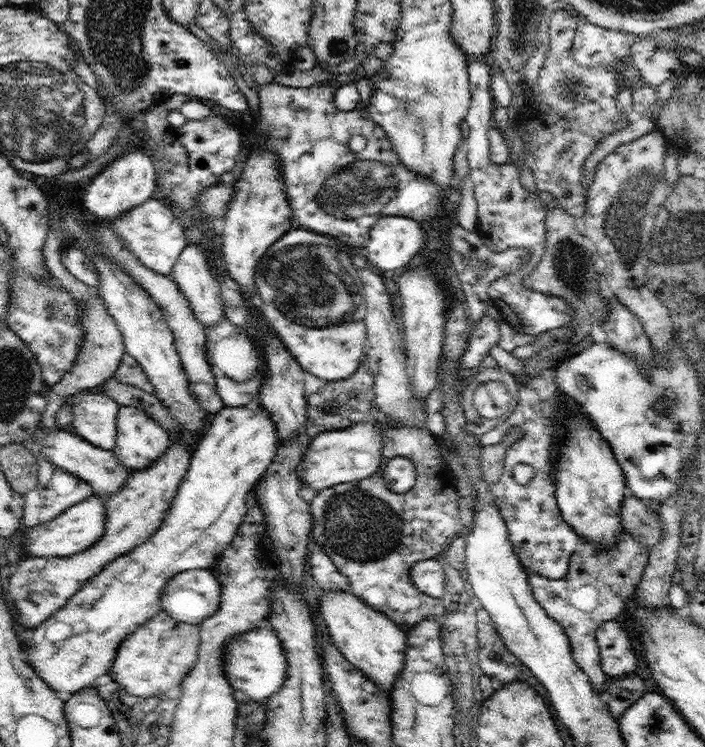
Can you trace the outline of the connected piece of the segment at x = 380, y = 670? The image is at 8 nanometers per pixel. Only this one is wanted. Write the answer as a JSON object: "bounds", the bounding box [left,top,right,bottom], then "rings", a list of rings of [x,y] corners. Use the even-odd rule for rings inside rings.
{"bounds":[319,591,406,695],"rings":[[[324,591],[320,596],[319,615],[324,618],[331,642],[355,668],[364,672],[383,692],[391,695],[393,683],[404,667],[404,651],[406,651],[406,634],[384,612],[380,612],[356,597],[352,591]]]}

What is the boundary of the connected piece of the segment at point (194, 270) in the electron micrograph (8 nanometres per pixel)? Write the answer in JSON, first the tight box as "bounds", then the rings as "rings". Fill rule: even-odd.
{"bounds":[172,244,225,328],"rings":[[[188,244],[180,254],[176,265],[172,270],[172,279],[184,293],[184,297],[190,303],[197,320],[200,320],[206,328],[219,324],[225,317],[224,302],[221,297],[219,276],[210,266],[211,260],[208,252],[198,244]]]}

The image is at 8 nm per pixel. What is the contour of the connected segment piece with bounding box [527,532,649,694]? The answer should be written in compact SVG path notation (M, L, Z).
M622 532L614 550L604 550L591 541L582 542L570 556L568 572L560 580L549 579L534 571L527 572L534 598L546 610L546 614L564 628L570 640L573 660L589 677L599 694L602 694L602 685L607 675L601 668L596 629L606 620L622 617L626 609L624 600L634 594L648 559L648 550L630 532Z

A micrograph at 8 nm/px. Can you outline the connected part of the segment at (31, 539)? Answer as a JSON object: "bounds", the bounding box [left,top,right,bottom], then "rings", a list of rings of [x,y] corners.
{"bounds":[25,495,106,557],"rings":[[[92,495],[64,510],[52,522],[36,524],[31,531],[25,532],[25,554],[36,557],[74,556],[94,546],[102,538],[104,528],[106,528],[106,505],[100,496]]]}

